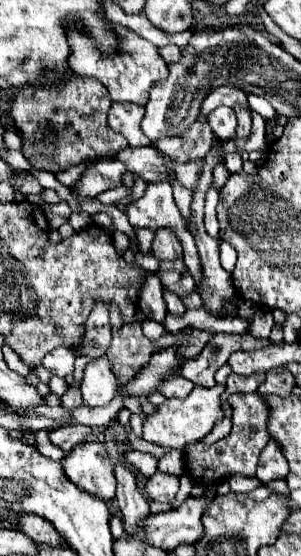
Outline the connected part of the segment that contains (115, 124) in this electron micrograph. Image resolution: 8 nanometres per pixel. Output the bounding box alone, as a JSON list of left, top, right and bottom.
[109,103,151,147]

